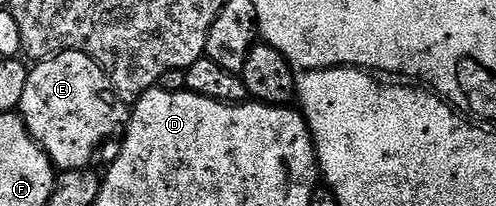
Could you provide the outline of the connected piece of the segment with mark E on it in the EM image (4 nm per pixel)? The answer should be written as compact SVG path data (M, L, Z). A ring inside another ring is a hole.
M61 51L51 59L40 60L30 70L19 114L34 141L48 153L54 168L61 171L84 171L92 168L93 158L100 153L101 147L107 146L112 139L120 140L127 126L127 107L114 91L113 80L91 56L78 51Z

